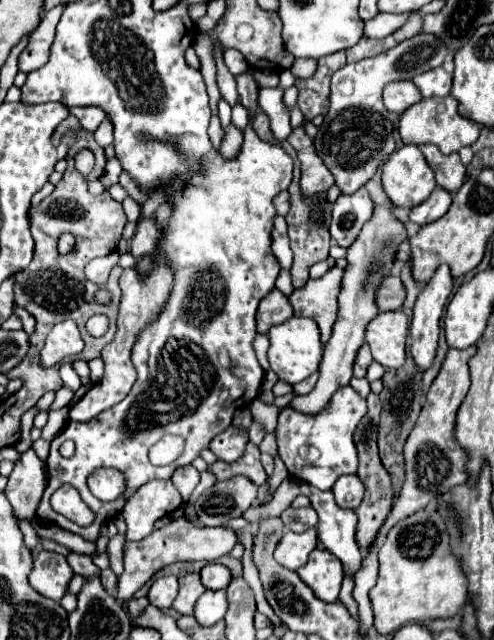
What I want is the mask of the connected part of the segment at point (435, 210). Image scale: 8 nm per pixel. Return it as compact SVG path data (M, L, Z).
M436 187L424 203L416 205L416 207L410 211L410 221L418 223L418 225L432 223L432 221L440 219L440 217L448 211L450 203L452 203L452 193L448 193L448 191L442 189L442 187Z

